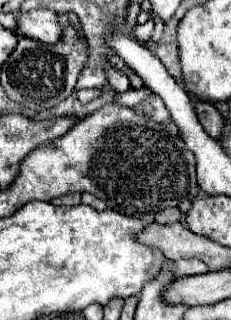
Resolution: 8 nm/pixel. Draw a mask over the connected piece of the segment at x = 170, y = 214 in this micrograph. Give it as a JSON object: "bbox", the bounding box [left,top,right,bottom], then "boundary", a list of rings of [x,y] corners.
{"bbox":[155,207,181,225],"boundary":[[[171,207],[171,209],[167,209],[167,211],[159,211],[159,213],[155,215],[155,221],[157,221],[157,223],[163,223],[163,225],[175,223],[175,221],[179,221],[179,219],[181,219],[181,211],[179,211],[177,207]]]}

